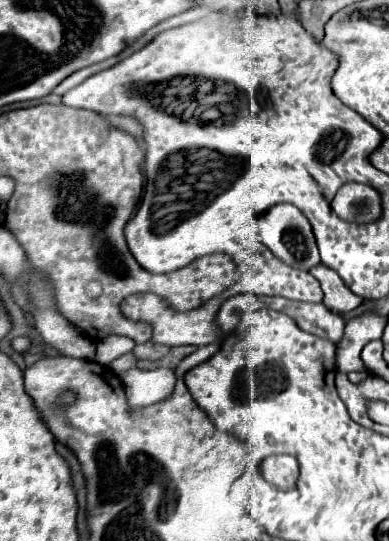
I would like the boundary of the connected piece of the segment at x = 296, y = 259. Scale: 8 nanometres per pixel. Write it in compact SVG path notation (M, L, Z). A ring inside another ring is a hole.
M289 204L269 208L265 216L257 220L257 232L261 242L285 264L293 268L315 268L317 264L321 264L317 244L309 244L309 221L297 208L291 208Z

